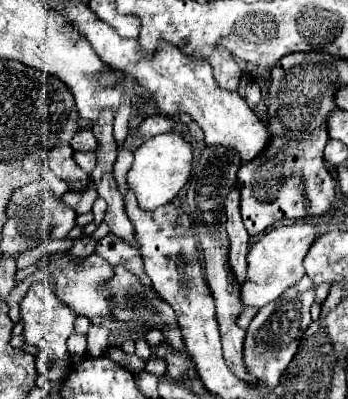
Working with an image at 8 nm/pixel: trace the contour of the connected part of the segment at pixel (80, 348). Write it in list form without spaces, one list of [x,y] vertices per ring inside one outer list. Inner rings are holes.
[[[73,333],[73,335],[69,337],[67,345],[69,345],[69,353],[71,353],[71,355],[79,355],[79,357],[85,357],[85,355],[87,355],[87,339],[85,339],[83,335]]]

